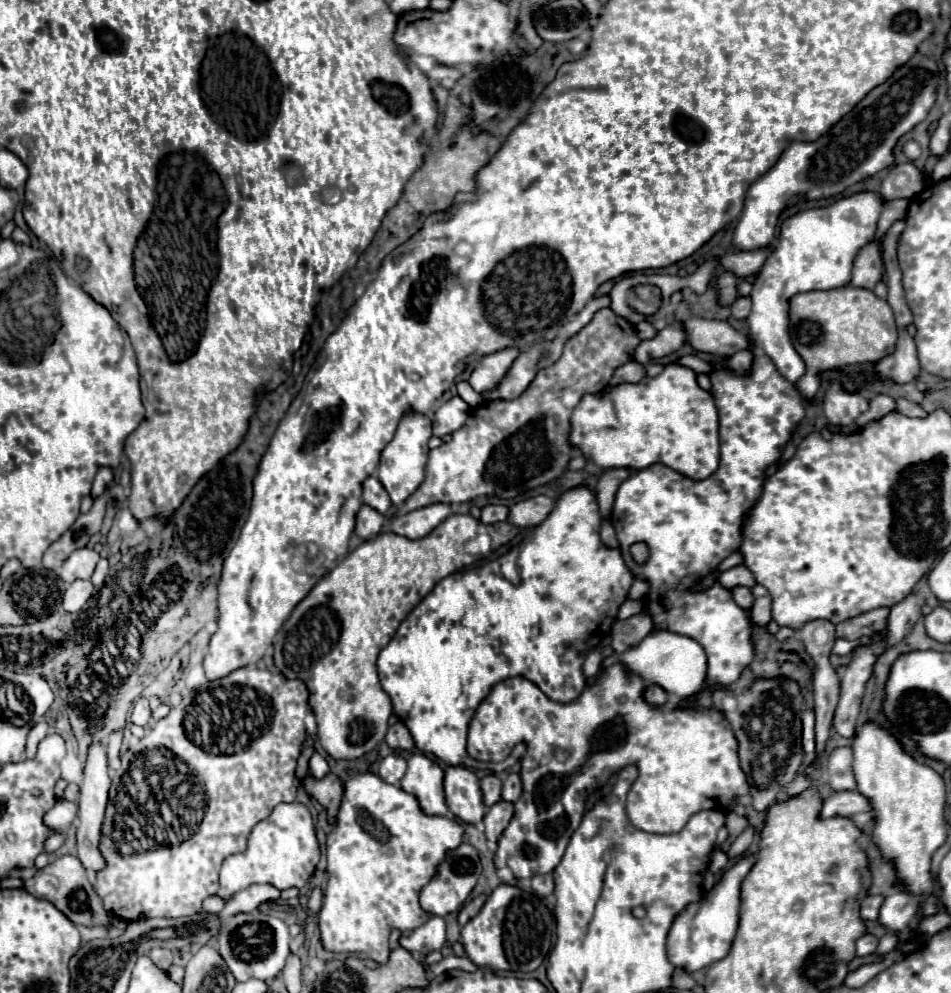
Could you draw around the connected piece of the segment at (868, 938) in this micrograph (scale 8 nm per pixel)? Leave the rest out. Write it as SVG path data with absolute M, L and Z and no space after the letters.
M864 934L864 936L860 936L858 942L856 942L856 954L858 954L858 956L874 954L876 948L878 948L878 942L880 942L880 940L878 940L876 936L872 936L872 934Z

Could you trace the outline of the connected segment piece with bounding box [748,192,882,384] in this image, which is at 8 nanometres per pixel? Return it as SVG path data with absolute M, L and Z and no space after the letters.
M862 192L852 198L842 198L828 208L804 210L782 222L776 250L754 280L748 336L752 344L774 362L776 370L788 382L794 384L806 372L804 360L800 360L798 352L792 348L788 336L788 300L798 292L848 286L856 252L866 244L866 240L874 238L880 212L882 200L872 192Z

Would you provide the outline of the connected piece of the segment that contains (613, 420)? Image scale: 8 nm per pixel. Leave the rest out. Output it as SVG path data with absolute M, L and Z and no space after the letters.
M666 364L664 370L654 378L644 378L640 384L620 384L608 394L586 394L572 414L572 446L580 448L588 460L602 468L634 468L642 470L652 464L664 464L688 478L708 478L720 462L720 440L718 440L718 410L712 394L702 390L696 382L696 372L682 364Z

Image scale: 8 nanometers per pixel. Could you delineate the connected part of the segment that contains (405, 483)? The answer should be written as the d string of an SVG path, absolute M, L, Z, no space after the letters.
M408 412L402 416L398 430L394 434L394 440L384 448L382 458L380 458L380 468L378 468L378 480L388 492L390 500L394 506L400 506L406 502L412 492L422 484L426 476L426 462L428 462L428 440L432 438L432 420L420 412Z

